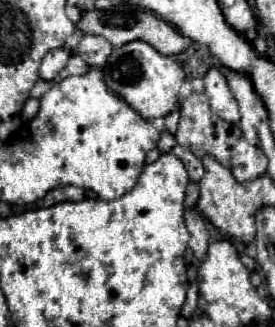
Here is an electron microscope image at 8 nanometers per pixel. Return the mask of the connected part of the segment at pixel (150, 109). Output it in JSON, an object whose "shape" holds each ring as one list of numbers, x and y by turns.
{"shape":[[132,41,112,49,106,65,102,67,102,79,110,93,126,101,126,105,130,105,130,109,134,109,140,117,152,121,156,117,166,117,176,109,178,91,186,77,182,67,174,59,158,55,144,41]]}

